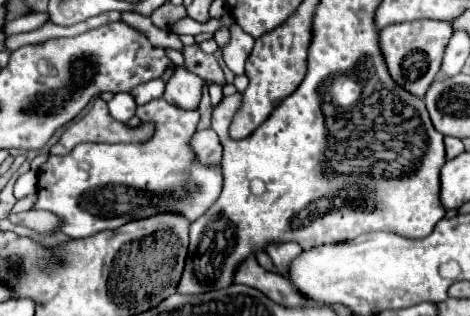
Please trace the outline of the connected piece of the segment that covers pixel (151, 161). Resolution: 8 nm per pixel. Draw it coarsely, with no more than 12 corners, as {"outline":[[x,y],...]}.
{"outline":[[138,110],[140,144],[78,144],[38,170],[38,202],[88,238],[220,196],[190,148],[198,112]]}

